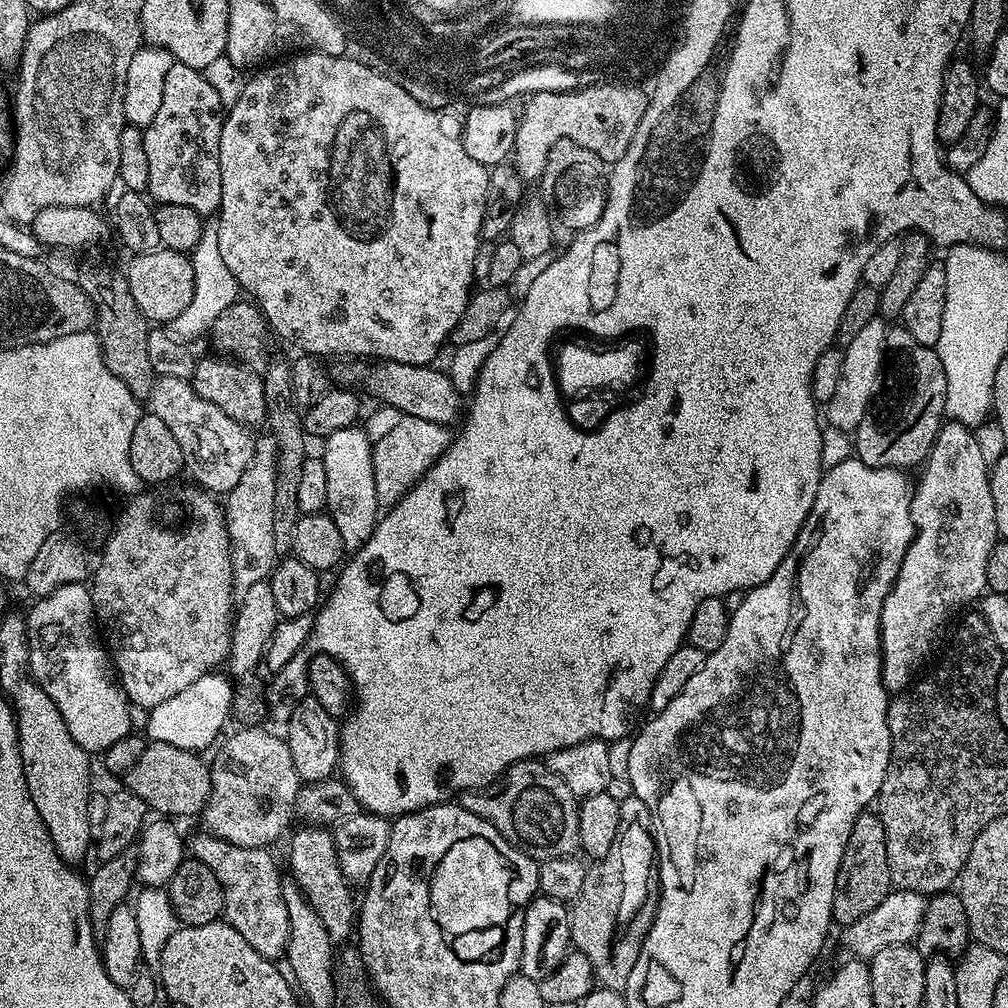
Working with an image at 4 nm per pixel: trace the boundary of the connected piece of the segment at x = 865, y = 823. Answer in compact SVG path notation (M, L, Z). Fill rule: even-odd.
M865 810L854 822L850 830L850 838L844 847L840 869L836 875L836 889L832 903L832 919L837 925L847 926L858 922L862 914L870 914L886 898L892 888L890 866L886 858L884 827L879 815Z

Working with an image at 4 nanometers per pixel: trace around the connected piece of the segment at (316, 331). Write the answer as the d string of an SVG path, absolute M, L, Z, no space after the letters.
M305 51L303 54L296 54L293 60L288 60L285 64L272 64L261 67L255 74L249 75L244 82L242 98L234 102L232 108L227 109L224 125L222 126L222 138L218 142L218 162L220 163L220 173L222 174L222 202L220 211L215 217L218 228L218 249L222 254L222 259L226 262L227 269L237 279L239 287L258 305L264 313L264 319L268 322L268 327L273 333L276 332L288 344L300 348L301 353L317 358L329 358L328 356L340 356L336 358L375 358L383 362L393 360L394 362L406 362L407 364L427 364L431 365L432 360L440 352L440 347L449 343L452 331L458 326L458 318L462 318L462 310L466 310L468 297L474 291L474 258L476 257L476 245L481 239L480 227L482 218L486 210L486 194L488 193L489 169L483 164L474 162L470 154L466 154L464 149L464 121L461 113L451 110L437 111L435 108L424 108L405 95L403 89L396 86L390 78L376 73L366 66L359 65L358 62L348 60L345 55L331 56L325 52Z

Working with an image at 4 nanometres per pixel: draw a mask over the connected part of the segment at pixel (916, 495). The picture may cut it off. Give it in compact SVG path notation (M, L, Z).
M954 420L941 423L922 471L924 473L920 481L915 481L912 494L912 524L916 534L902 558L898 578L892 584L890 594L886 594L880 615L880 673L884 689L889 694L899 694L913 683L914 677L925 667L924 659L936 635L943 630L944 623L959 608L966 607L971 600L972 603L979 601L984 595L988 587L986 558L990 558L990 550L998 543L994 498L990 494L988 481L990 462L982 458L982 449L978 447L973 429Z

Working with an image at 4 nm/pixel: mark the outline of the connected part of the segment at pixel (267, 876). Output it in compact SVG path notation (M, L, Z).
M206 831L197 832L193 840L187 841L186 852L191 859L202 862L202 866L210 866L214 878L218 878L224 887L223 919L238 930L238 934L242 934L242 938L246 938L246 942L250 942L250 946L254 946L265 960L275 961L276 956L283 957L288 946L290 918L284 905L282 879L271 851L268 848L234 846L234 842L220 840Z

